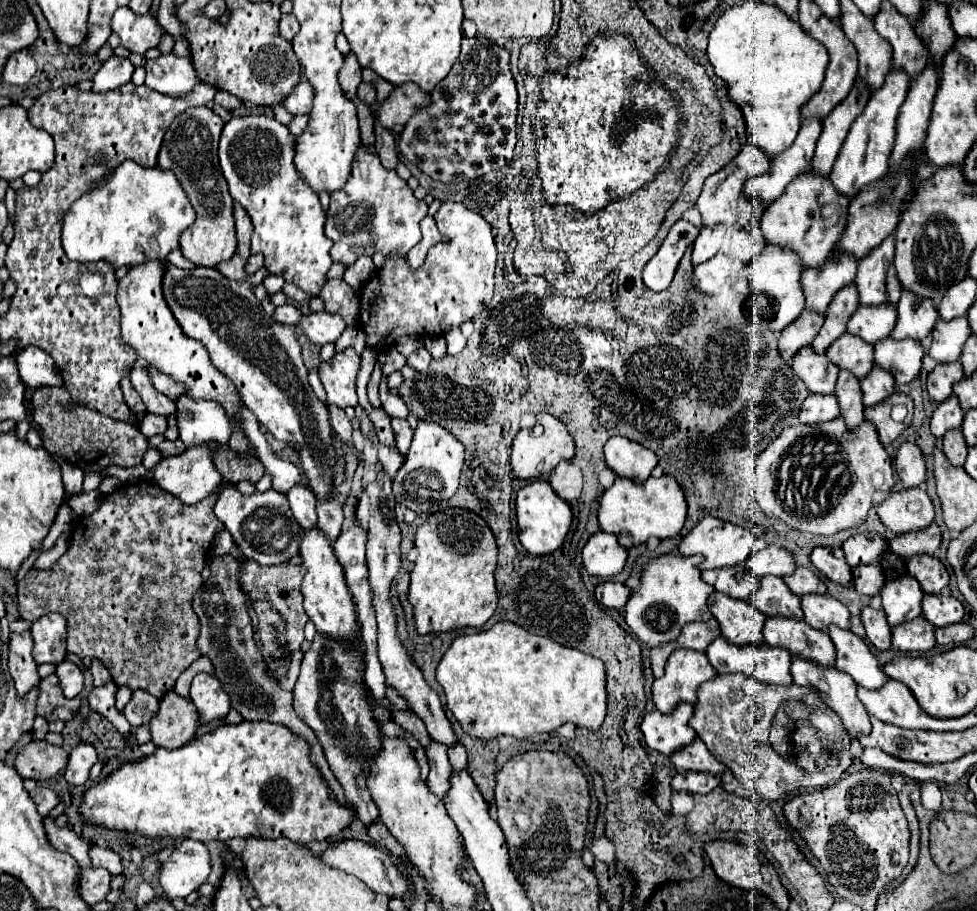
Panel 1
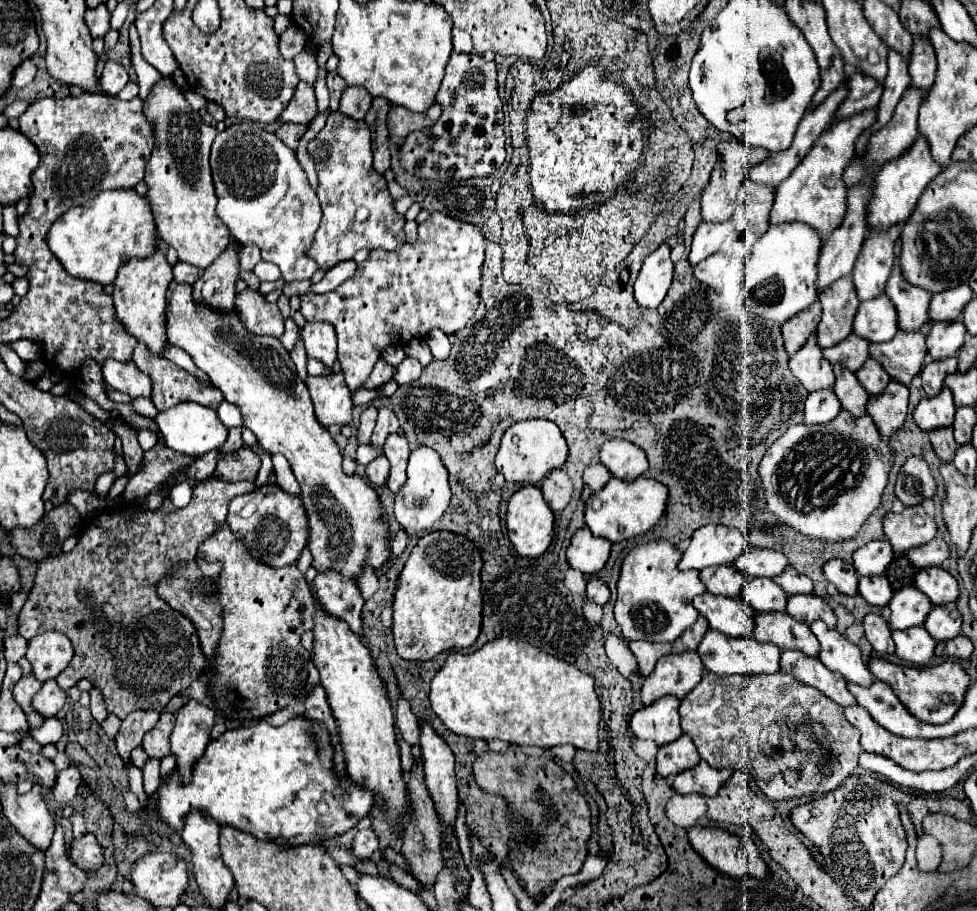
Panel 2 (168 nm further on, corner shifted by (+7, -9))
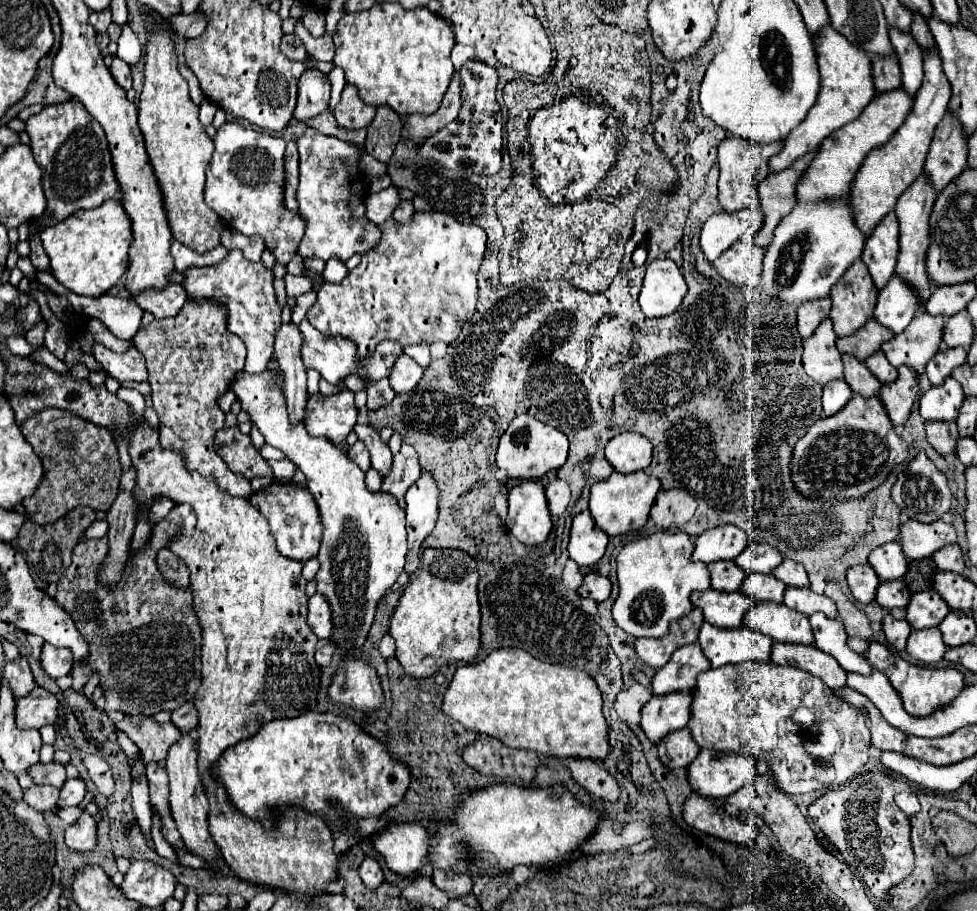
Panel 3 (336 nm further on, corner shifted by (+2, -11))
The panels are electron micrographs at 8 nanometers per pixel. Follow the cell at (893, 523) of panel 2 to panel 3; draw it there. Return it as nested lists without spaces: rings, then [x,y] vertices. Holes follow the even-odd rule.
[[[907,521],[901,527],[901,545],[909,559],[925,559],[945,545],[957,543],[955,527],[943,521],[933,521],[929,525]]]

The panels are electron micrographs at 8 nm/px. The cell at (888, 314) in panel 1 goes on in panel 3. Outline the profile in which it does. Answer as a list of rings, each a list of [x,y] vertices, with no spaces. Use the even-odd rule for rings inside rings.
[[[895,275],[879,291],[873,317],[893,333],[901,333],[917,313],[919,305],[915,303],[915,291],[911,291],[911,287],[907,287],[907,283]]]

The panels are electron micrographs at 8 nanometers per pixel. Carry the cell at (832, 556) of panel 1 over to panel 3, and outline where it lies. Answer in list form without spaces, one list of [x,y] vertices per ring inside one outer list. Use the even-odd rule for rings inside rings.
[[[865,563],[865,565],[855,565],[847,571],[847,583],[851,587],[853,597],[867,605],[875,601],[875,587],[879,587],[879,575],[875,575],[875,569]]]

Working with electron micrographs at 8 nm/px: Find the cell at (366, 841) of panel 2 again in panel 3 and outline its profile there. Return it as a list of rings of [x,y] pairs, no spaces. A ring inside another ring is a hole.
[[[365,857],[365,861],[359,867],[359,877],[371,891],[375,891],[383,883],[383,871],[375,857]]]

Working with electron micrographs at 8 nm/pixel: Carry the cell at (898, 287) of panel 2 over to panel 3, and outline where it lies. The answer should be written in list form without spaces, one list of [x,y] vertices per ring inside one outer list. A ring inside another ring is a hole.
[[[919,177],[897,201],[895,213],[899,219],[899,261],[897,261],[897,275],[901,275],[907,283],[911,283],[919,295],[923,297],[923,301],[929,299],[931,295],[931,285],[929,285],[929,277],[927,277],[927,267],[925,267],[925,259],[927,259],[927,247],[929,247],[929,215],[933,209],[933,203],[937,199],[937,191],[931,191],[931,187],[927,187],[927,179]]]

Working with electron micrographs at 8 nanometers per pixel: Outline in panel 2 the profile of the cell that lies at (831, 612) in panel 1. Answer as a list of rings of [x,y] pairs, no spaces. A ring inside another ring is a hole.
[[[790,595],[786,611],[788,615],[804,621],[806,625],[812,625],[814,621],[824,621],[830,629],[836,627],[836,615],[832,607],[816,595]]]

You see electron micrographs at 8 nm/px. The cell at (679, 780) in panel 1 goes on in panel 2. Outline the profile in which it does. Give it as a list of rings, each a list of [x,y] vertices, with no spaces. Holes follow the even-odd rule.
[[[700,761],[694,769],[688,769],[674,777],[672,789],[680,795],[698,793],[704,797],[714,797],[722,783],[732,775],[730,769],[712,769],[706,761]]]

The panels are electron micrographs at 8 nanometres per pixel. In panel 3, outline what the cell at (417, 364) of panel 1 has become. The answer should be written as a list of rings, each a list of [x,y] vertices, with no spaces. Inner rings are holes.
[[[401,355],[393,365],[389,381],[395,393],[407,393],[421,381],[421,377],[423,369],[409,355]]]

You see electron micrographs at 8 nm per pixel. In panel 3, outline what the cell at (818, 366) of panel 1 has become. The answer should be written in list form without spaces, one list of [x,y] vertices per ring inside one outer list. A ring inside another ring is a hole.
[[[829,317],[823,319],[821,325],[815,329],[815,333],[803,341],[805,373],[821,385],[843,377],[841,353],[835,341],[837,335],[833,331],[833,323]]]

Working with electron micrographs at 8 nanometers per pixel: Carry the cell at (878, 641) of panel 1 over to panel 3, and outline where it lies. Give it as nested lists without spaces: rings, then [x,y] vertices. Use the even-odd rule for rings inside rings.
[[[885,615],[883,619],[883,631],[887,637],[887,643],[901,651],[907,645],[907,635],[911,633],[911,625],[905,619],[895,619],[893,615]]]

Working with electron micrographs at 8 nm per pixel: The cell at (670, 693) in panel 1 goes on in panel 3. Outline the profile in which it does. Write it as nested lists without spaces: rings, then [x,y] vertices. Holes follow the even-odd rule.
[[[699,643],[679,647],[667,665],[657,669],[651,685],[653,695],[665,695],[673,691],[691,691],[695,687],[697,673],[709,669],[711,663],[705,657]]]

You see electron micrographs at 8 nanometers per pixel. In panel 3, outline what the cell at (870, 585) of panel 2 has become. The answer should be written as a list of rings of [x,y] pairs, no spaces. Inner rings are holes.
[[[903,579],[881,583],[877,589],[877,603],[885,609],[895,609],[895,607],[905,609],[909,603],[909,597],[911,597],[911,593]]]

